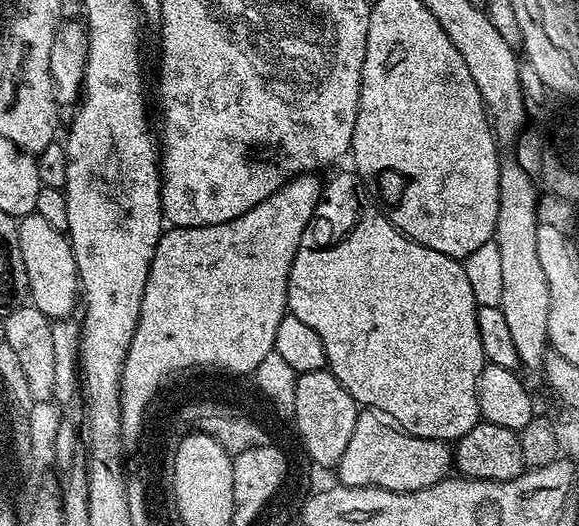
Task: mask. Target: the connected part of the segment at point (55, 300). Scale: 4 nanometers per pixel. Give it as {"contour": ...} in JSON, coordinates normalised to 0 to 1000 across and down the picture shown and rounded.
{"contour":[[[41,409],[29,424],[29,466],[36,466],[36,496],[50,519],[52,582],[71,587],[85,608],[114,606],[140,561],[136,513],[123,479],[121,452],[92,435],[69,409]]]}

